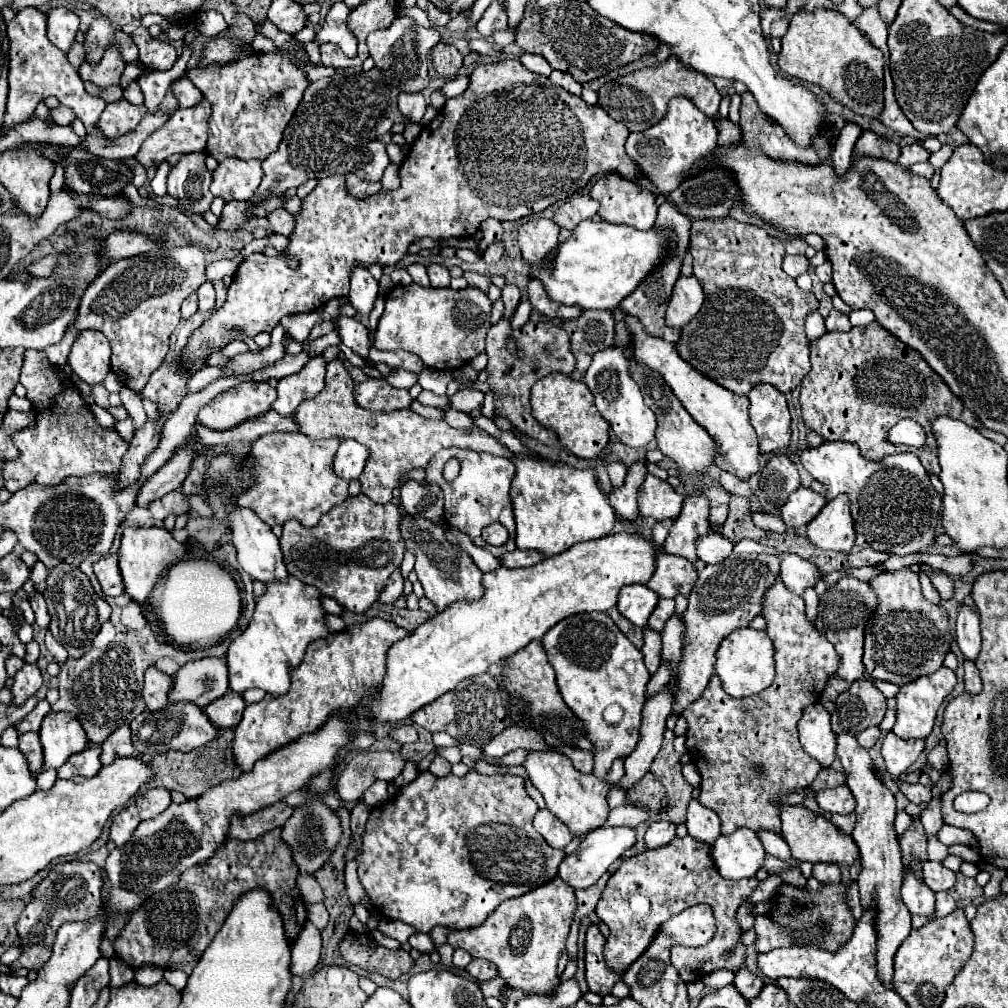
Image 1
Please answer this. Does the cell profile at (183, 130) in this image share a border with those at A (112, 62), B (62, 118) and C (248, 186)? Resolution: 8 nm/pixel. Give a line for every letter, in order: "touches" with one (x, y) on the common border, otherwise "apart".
A: apart
B: apart
C: apart

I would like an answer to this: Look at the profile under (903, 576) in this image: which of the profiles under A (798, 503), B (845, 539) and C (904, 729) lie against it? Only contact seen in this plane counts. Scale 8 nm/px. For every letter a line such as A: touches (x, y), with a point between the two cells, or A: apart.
A: apart
B: apart
C: touches (921, 676)

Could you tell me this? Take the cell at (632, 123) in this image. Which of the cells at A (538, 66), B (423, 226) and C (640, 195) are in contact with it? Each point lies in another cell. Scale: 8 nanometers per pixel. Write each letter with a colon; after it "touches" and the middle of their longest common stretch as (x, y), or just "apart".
A: apart
B: touches (613, 117)
C: apart

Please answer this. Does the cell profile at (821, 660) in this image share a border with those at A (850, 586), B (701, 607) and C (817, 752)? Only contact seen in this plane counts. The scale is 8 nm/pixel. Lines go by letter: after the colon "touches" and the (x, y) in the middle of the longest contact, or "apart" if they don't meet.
A: touches (832, 644)
B: touches (700, 695)
C: touches (799, 738)

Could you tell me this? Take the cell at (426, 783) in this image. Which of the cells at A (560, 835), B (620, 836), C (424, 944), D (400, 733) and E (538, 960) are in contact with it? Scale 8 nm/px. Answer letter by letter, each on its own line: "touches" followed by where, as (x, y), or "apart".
A: touches (541, 834)
B: touches (559, 864)
C: touches (422, 931)
D: apart
E: touches (504, 901)

